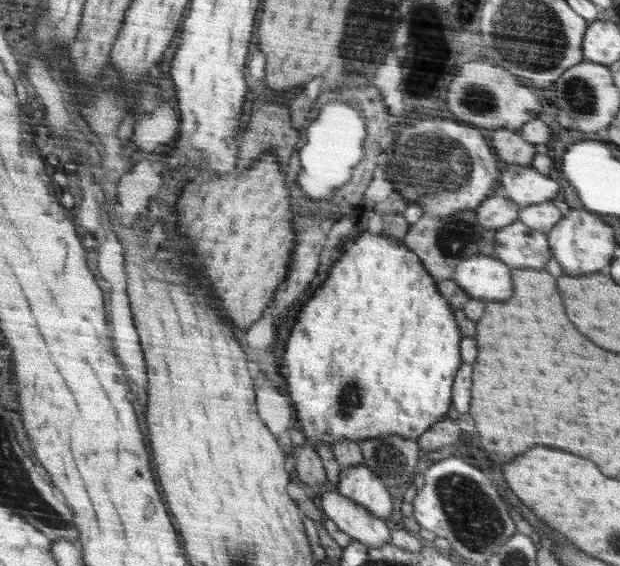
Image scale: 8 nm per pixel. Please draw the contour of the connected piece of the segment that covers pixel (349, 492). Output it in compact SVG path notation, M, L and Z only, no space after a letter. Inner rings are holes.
M363 462L352 467L342 467L337 492L363 505L369 513L385 519L392 511L392 497L382 480Z

